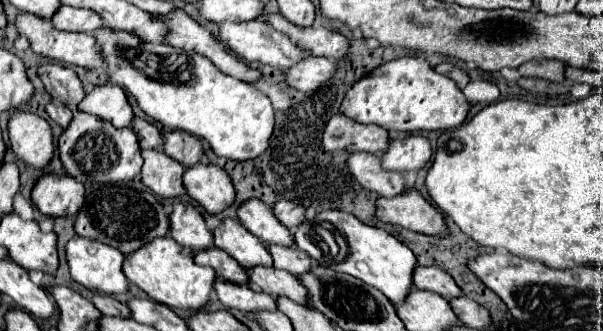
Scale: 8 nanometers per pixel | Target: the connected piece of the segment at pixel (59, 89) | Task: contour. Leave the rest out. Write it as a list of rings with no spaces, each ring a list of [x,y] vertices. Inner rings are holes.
[[[46,64],[38,68],[38,74],[40,74],[40,80],[44,82],[46,92],[54,100],[68,104],[68,108],[76,110],[80,100],[84,100],[86,92],[74,70],[64,68],[62,64]]]

